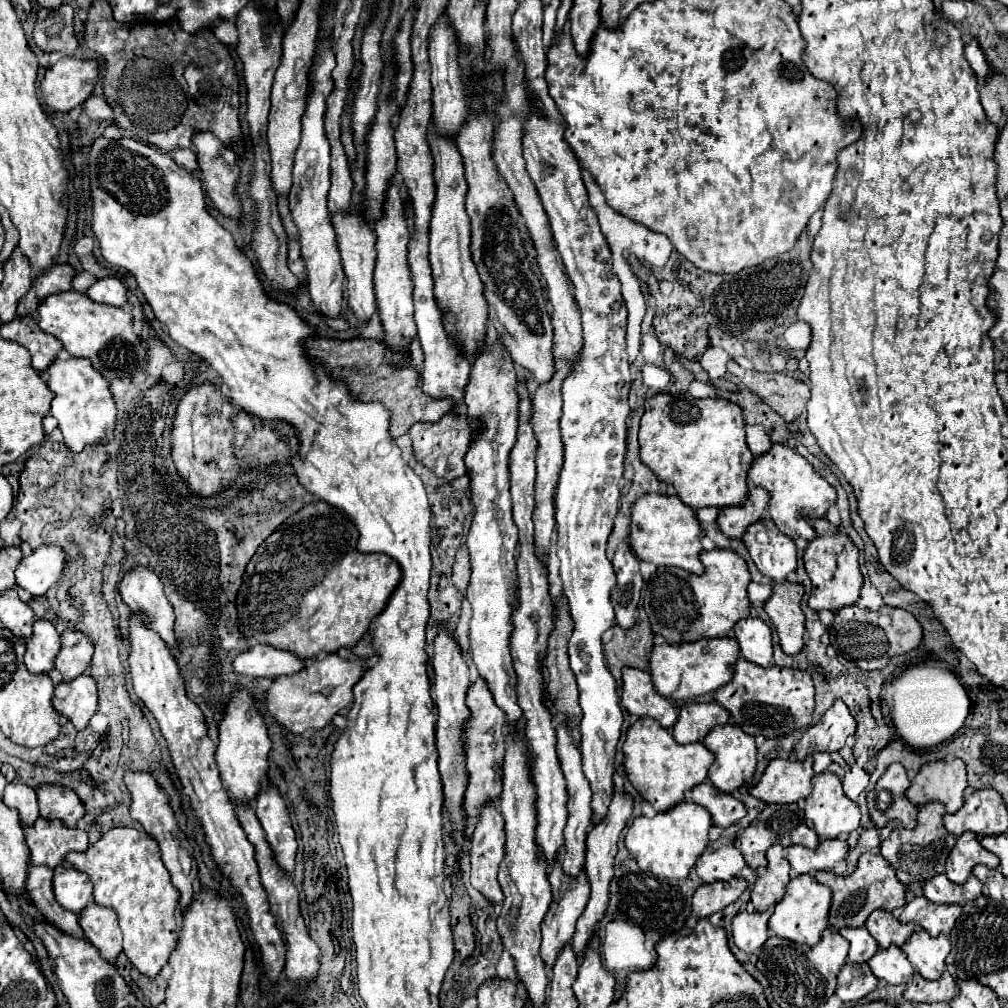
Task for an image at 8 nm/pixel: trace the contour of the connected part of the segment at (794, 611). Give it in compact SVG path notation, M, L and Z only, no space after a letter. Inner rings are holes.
M779 582L773 584L773 594L763 604L763 610L777 628L785 654L797 654L803 648L805 614L801 610L801 598L803 586L799 582Z

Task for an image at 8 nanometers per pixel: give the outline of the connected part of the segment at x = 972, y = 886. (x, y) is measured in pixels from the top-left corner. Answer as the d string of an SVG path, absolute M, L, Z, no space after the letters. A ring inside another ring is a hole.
M937 874L935 878L923 882L923 894L931 902L937 902L937 904L965 906L973 898L977 898L981 894L981 890L983 890L983 886L975 876L971 876L965 884L955 884L945 874Z

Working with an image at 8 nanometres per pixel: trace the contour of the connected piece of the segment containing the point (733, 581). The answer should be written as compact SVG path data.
M725 548L701 550L699 558L705 566L701 576L681 568L657 568L645 588L643 608L651 620L651 628L671 644L727 636L735 622L749 616L751 602L747 598L747 586L751 576L747 562L737 552Z

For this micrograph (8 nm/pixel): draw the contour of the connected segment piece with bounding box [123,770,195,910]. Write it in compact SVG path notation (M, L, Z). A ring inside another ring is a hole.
M127 770L123 778L125 778L123 782L125 782L127 790L131 792L131 818L137 820L145 828L145 832L159 842L159 846L161 846L161 858L165 862L165 868L171 872L171 882L173 882L173 886L181 894L179 908L185 910L185 906L193 900L195 868L193 868L191 874L183 874L183 870L181 870L177 854L179 854L179 848L183 846L183 840L179 838L181 830L179 830L179 824L175 820L175 812L173 812L173 808L169 804L169 798L167 798L165 790L159 786L159 782L155 780L155 776L151 772L145 772L145 770Z

